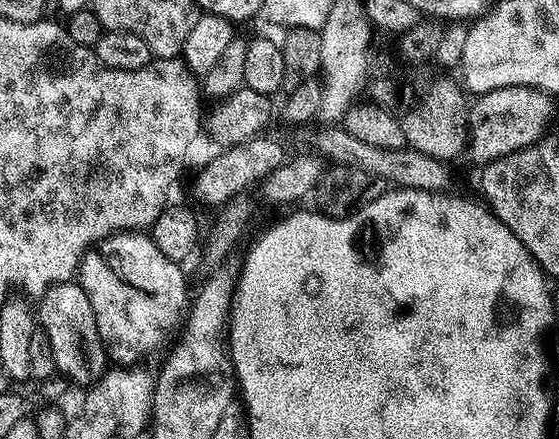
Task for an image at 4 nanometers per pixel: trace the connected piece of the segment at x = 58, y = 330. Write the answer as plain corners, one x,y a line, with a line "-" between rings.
79,282
57,284
39,304
38,324
50,338
57,373
75,387
77,384
80,390
97,384
110,367
110,357
94,318
94,306
90,306
90,298
84,287

